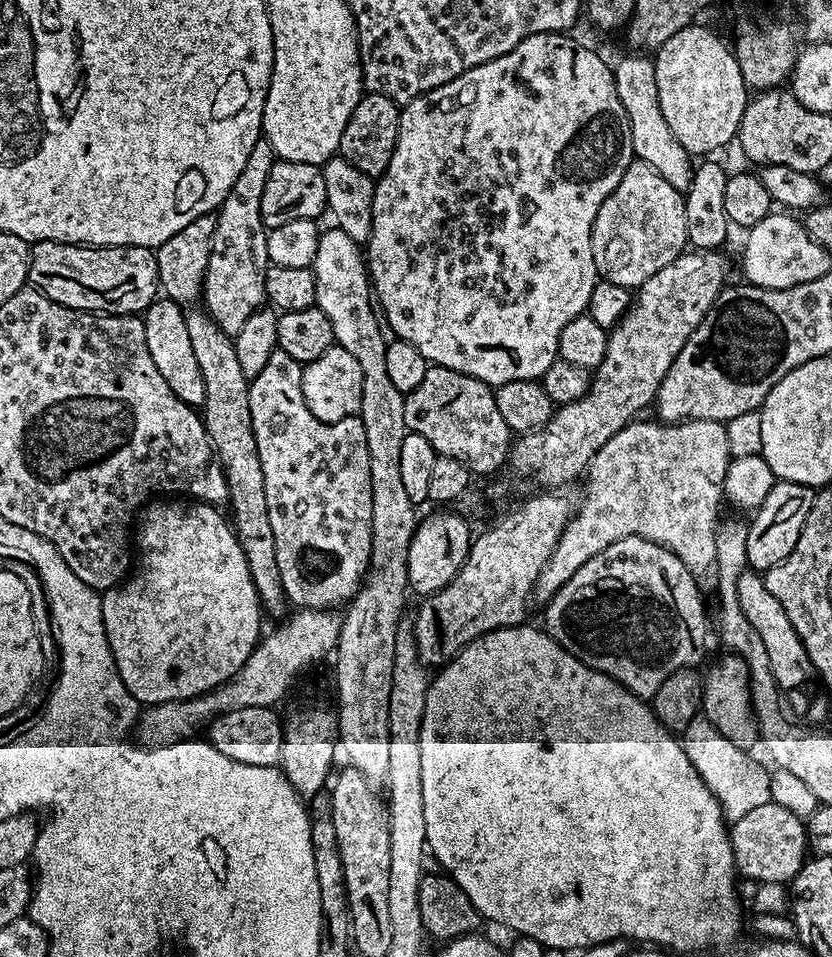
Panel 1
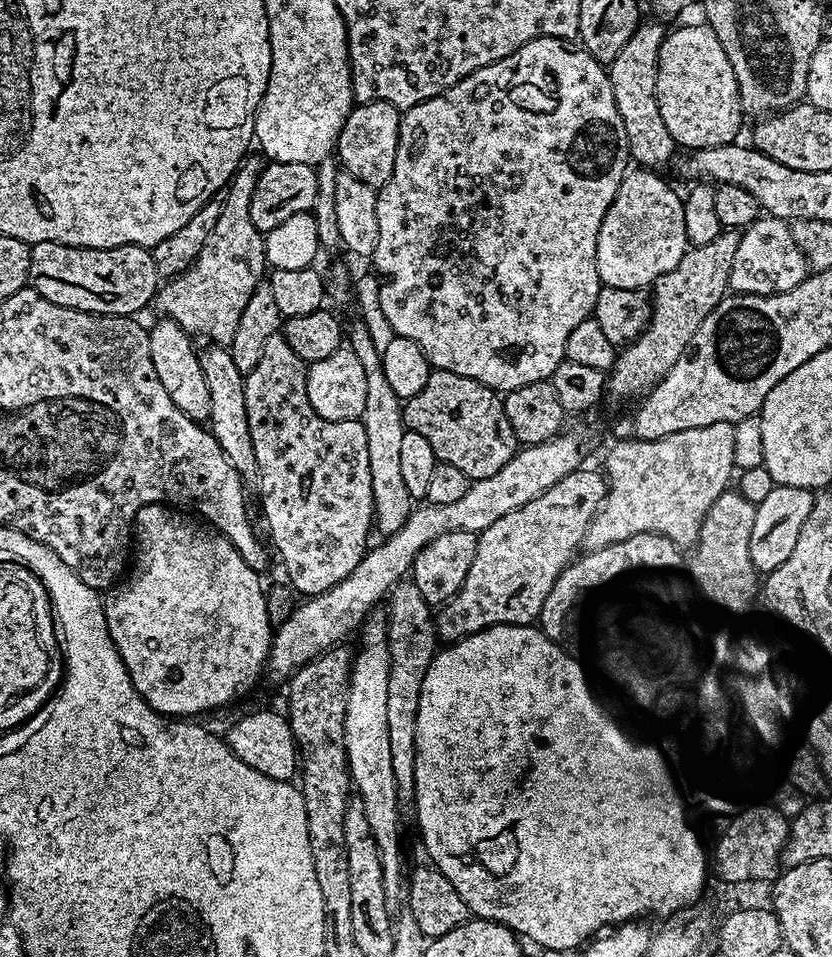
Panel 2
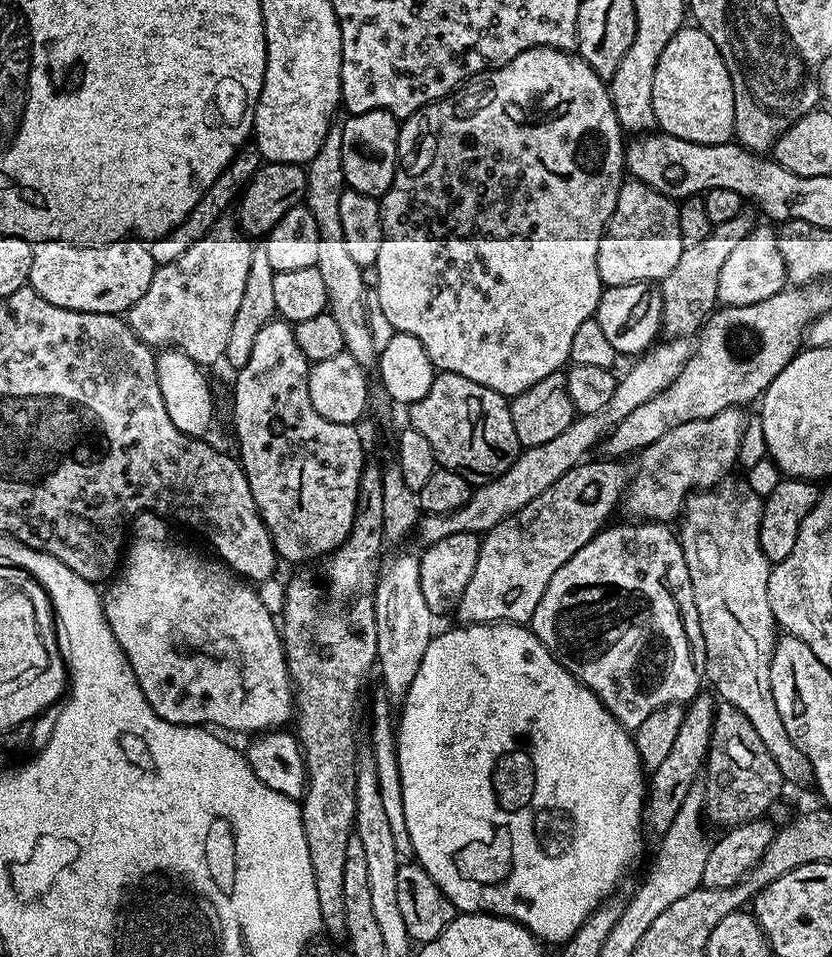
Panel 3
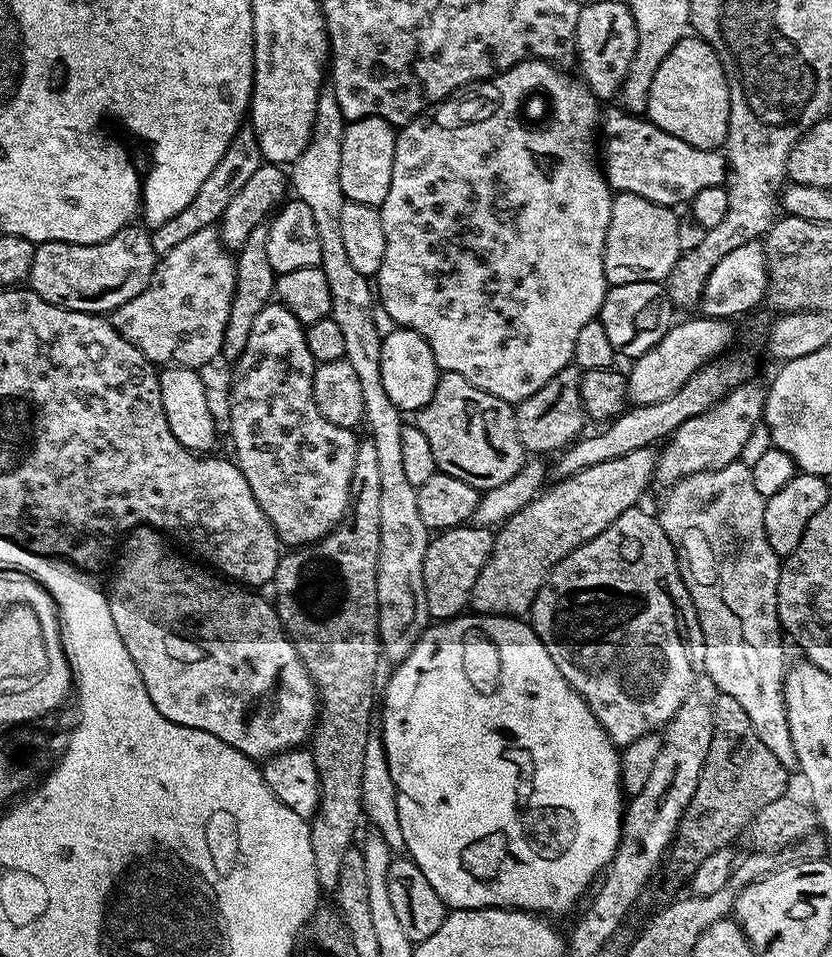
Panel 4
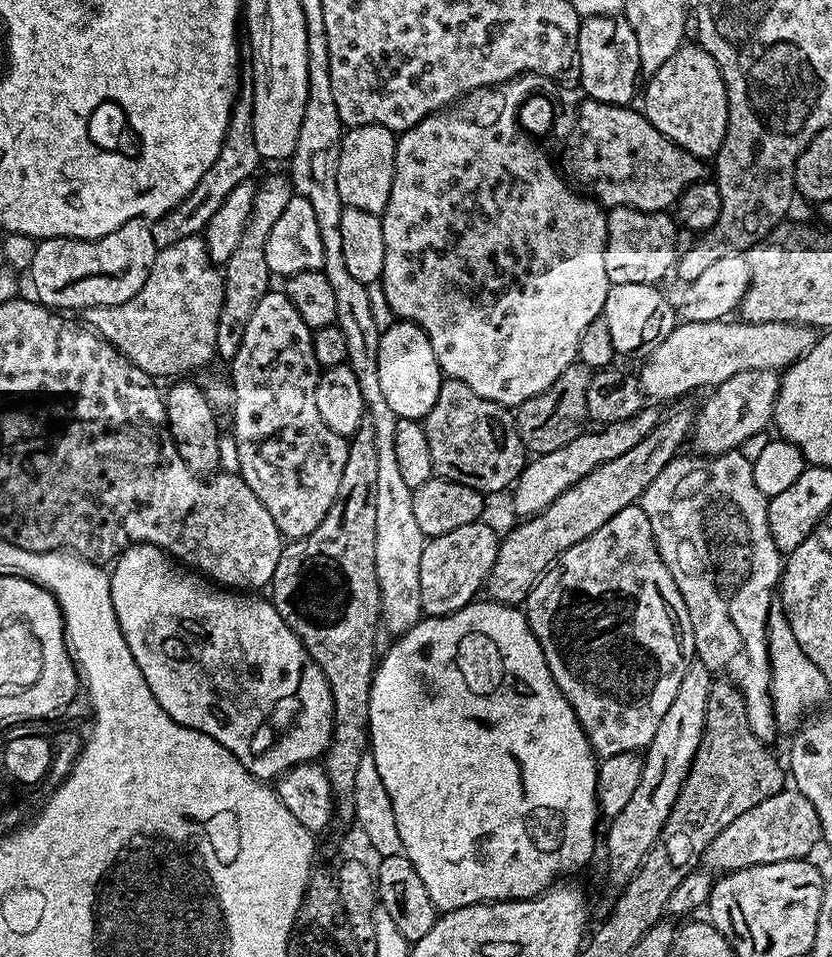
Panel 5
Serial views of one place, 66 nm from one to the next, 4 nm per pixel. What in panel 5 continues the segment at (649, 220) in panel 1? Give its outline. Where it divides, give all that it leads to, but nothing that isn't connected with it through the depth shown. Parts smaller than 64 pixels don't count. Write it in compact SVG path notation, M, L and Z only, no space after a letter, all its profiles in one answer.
M613 208L607 213L608 237L604 247L604 261L609 285L639 284L659 285L667 272L673 271L678 259L675 236L678 225L667 211L643 212L637 208Z

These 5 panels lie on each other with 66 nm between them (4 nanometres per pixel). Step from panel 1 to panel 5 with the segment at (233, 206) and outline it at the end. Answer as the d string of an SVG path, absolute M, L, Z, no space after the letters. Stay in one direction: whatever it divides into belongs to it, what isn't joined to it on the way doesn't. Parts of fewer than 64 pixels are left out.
M203 235L187 236L182 238L182 242L174 242L174 246L166 246L159 249L154 258L154 266L150 266L150 274L146 278L146 282L142 282L142 290L138 290L138 294L134 294L134 298L130 298L121 304L111 304L110 306L98 306L97 308L85 308L82 312L82 320L85 325L91 326L95 331L99 332L105 340L109 340L112 345L122 353L126 358L130 358L130 362L134 362L134 366L138 366L138 370L146 370L146 374L153 378L161 378L160 376L176 376L172 378L180 378L183 372L192 372L195 368L200 368L203 364L208 364L214 360L216 356L216 339L218 338L218 314L222 314L222 298L224 297L224 278L221 269L213 264L210 254L206 250L206 242Z

